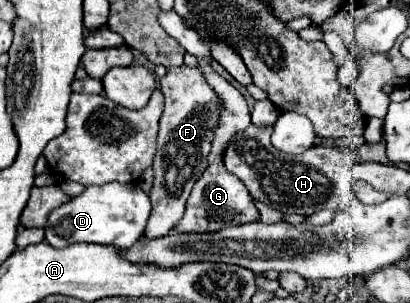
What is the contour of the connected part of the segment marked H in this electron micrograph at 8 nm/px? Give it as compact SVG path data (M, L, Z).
M250 124L242 134L236 134L228 148L224 150L224 166L228 172L238 176L252 198L264 202L266 206L272 206L280 212L296 212L302 216L310 216L316 210L336 210L338 196L334 194L334 174L336 170L348 170L356 162L382 162L388 164L384 142L378 142L376 146L364 144L358 150L340 150L340 148L310 148L300 156L290 156L280 150L276 150L270 144L270 126L254 126Z

